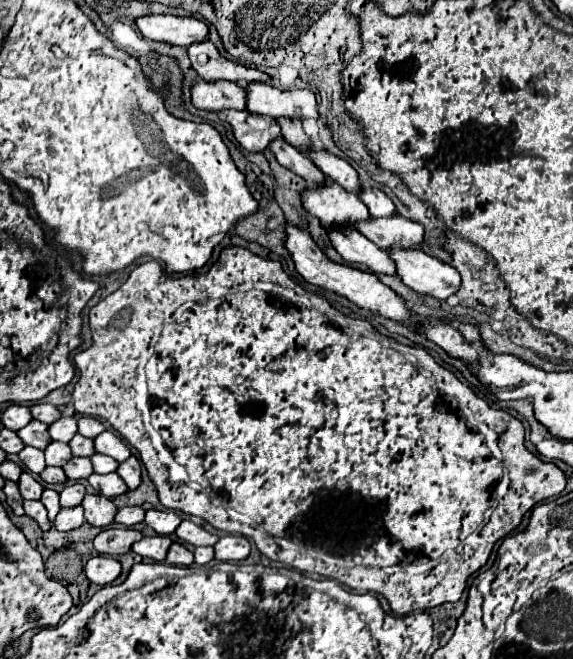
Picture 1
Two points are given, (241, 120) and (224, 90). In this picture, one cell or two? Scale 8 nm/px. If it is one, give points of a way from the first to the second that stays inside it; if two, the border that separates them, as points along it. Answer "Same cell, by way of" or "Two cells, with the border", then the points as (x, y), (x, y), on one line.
Two cells, with the border (220, 114), (223, 110), (247, 110)

